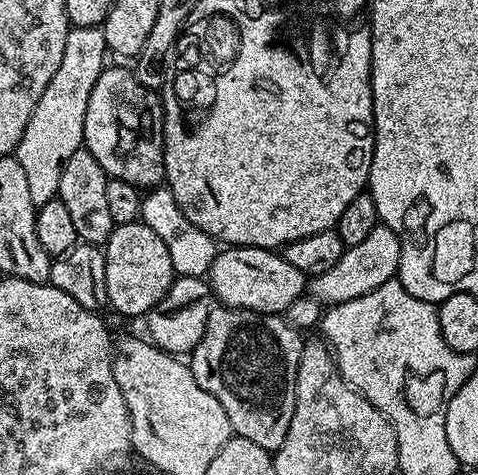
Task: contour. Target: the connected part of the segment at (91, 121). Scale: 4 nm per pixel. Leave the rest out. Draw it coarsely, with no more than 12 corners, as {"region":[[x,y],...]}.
{"region":[[103,68],[84,148],[107,178],[166,179],[162,98]]}

